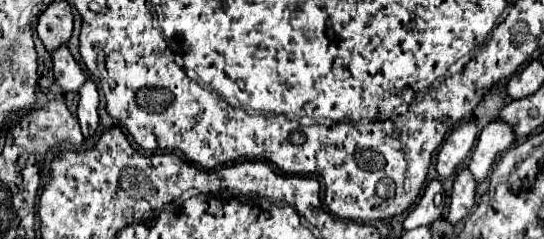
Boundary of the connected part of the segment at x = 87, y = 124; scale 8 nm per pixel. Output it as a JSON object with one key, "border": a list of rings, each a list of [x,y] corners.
{"border":[[[86,81],[80,89],[80,103],[78,103],[78,123],[82,127],[84,137],[94,135],[98,127],[98,91],[92,81]]]}

